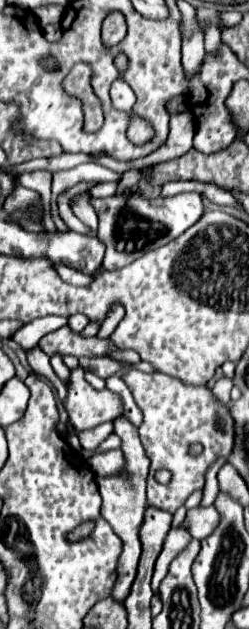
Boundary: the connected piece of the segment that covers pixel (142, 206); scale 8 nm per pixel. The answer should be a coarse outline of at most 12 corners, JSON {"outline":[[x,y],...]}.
{"outline":[[197,193],[91,199],[103,267],[121,269],[203,215]]}

